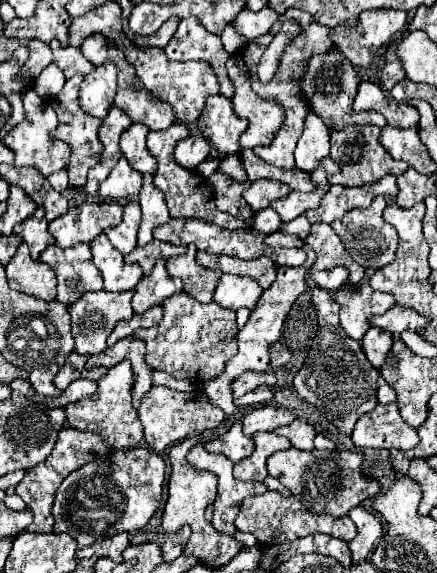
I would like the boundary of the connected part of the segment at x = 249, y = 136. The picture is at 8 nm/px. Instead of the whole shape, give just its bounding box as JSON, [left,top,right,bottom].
[227,56,285,148]

